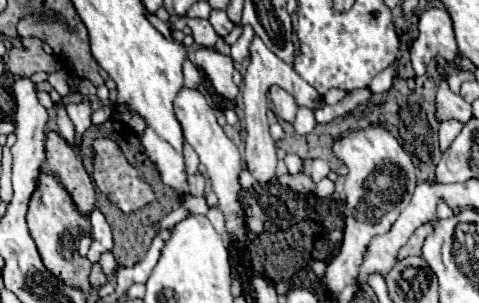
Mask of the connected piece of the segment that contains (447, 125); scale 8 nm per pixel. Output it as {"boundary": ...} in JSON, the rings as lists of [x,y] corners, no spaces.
{"boundary":[[[445,120],[445,122],[441,122],[441,126],[439,126],[441,150],[447,150],[451,146],[451,142],[461,132],[461,128],[463,128],[463,122],[459,122],[459,120]]]}

